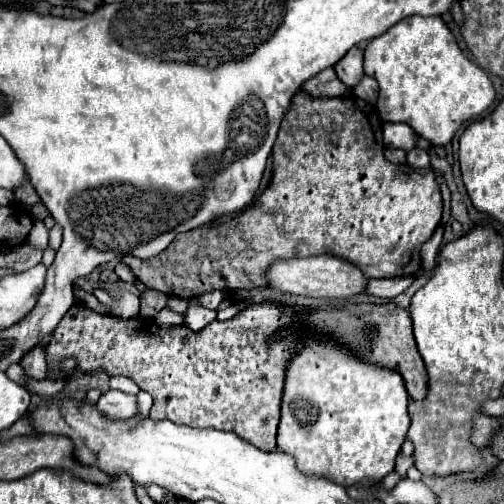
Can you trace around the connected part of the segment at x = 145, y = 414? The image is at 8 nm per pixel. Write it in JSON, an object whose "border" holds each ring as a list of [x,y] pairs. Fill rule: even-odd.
{"border":[[[139,392],[137,394],[137,414],[133,416],[135,420],[145,420],[145,418],[149,418],[149,410],[151,410],[151,406],[153,406],[153,398],[151,398],[151,394],[147,394],[147,392]]]}

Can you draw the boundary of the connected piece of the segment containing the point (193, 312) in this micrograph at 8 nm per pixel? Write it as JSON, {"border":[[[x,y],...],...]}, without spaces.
{"border":[[[191,300],[189,306],[187,306],[187,312],[185,312],[185,326],[197,332],[197,330],[205,328],[209,322],[213,322],[215,320],[215,314],[217,312],[207,310],[205,306],[199,306],[197,302]]]}

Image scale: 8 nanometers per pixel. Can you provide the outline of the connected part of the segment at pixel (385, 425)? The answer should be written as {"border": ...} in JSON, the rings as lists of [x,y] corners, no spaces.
{"border":[[[307,342],[301,348],[301,354],[289,362],[289,376],[285,382],[285,394],[281,402],[281,422],[279,422],[279,432],[277,432],[277,448],[283,450],[285,454],[291,454],[297,462],[297,468],[305,476],[315,476],[315,478],[327,478],[335,484],[341,486],[357,486],[361,482],[381,482],[387,474],[395,470],[395,458],[405,442],[405,434],[409,430],[409,414],[407,414],[407,404],[409,404],[409,394],[405,394],[405,384],[401,382],[399,374],[389,374],[389,370],[381,370],[379,366],[365,366],[365,362],[357,362],[357,358],[349,358],[349,354],[341,354],[341,350],[333,350],[333,346],[321,346],[319,342]]]}

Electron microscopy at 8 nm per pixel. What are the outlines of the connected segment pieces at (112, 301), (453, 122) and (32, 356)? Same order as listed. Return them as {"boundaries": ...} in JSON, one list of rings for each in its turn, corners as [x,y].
{"boundaries":[[[[115,288],[113,296],[109,294],[109,290],[95,290],[93,294],[113,316],[135,318],[135,314],[139,314],[139,296],[131,294],[129,290]]],[[[439,16],[405,18],[397,22],[393,28],[389,28],[385,34],[373,38],[365,48],[365,74],[373,76],[379,82],[379,116],[387,122],[409,124],[421,138],[437,146],[449,144],[453,134],[467,120],[481,116],[495,102],[497,96],[491,78],[461,52],[461,48],[455,42],[455,36]]],[[[37,346],[37,350],[31,350],[23,360],[21,366],[25,368],[27,376],[35,378],[35,380],[43,380],[47,378],[47,362],[45,362],[45,350],[41,346]]]]}

